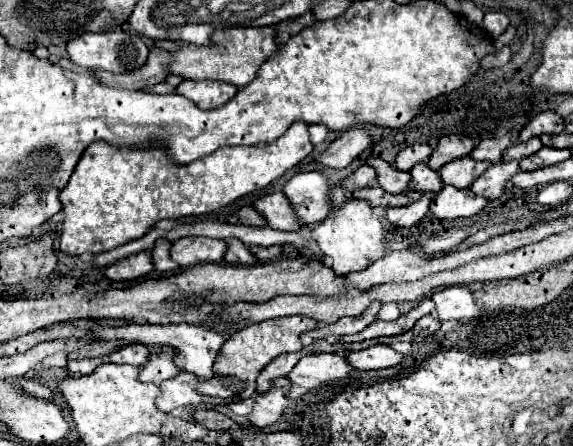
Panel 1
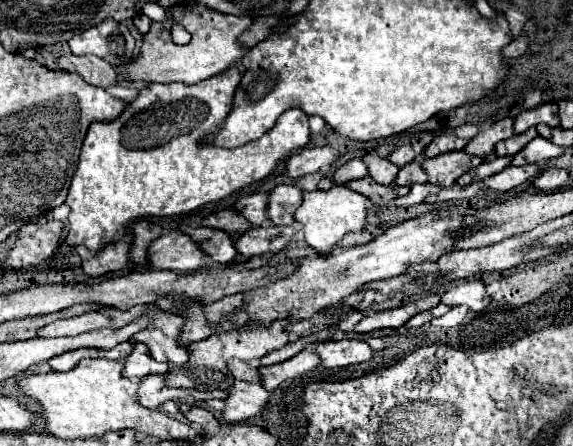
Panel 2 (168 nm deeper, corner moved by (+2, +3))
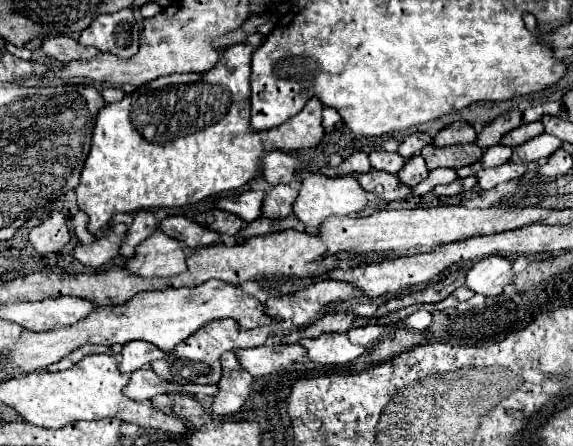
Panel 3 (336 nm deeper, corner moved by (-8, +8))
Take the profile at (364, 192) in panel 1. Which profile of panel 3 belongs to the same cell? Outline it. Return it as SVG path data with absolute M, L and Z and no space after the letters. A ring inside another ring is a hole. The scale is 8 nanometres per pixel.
M368 171L368 173L358 173L354 175L356 181L362 185L364 191L384 199L384 201L396 201L396 199L404 199L410 195L410 187L406 187L404 183L398 181L396 175L392 173L384 173L384 171Z

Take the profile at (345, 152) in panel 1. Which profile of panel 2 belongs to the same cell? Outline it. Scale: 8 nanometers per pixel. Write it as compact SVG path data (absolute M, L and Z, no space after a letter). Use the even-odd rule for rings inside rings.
M330 146L306 148L288 158L288 176L298 178L310 172L320 172L322 168L332 166L334 160L336 160L336 150Z

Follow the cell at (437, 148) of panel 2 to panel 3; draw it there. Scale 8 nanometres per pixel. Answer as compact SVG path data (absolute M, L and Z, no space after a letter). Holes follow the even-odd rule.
M454 121L446 125L436 137L433 138L433 144L436 147L449 145L458 145L458 143L474 143L476 141L476 131L470 123L466 121Z

